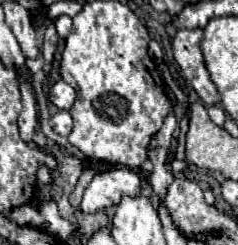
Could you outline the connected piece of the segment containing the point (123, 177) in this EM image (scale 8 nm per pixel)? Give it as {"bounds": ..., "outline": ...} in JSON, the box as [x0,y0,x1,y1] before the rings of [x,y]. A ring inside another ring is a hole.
{"bounds":[81,169,141,213],"outline":[[[111,169],[105,173],[97,173],[89,187],[85,189],[81,211],[95,213],[105,207],[117,205],[121,195],[137,195],[141,187],[139,175],[131,169]]]}

